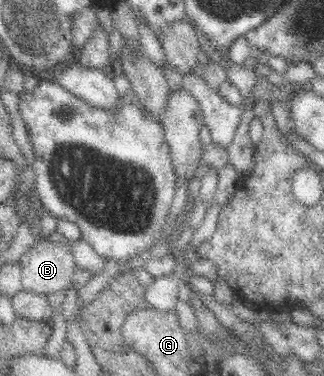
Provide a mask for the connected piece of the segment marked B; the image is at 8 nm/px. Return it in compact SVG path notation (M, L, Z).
M45 240L27 248L18 263L21 266L22 289L46 298L66 290L76 268L73 254L67 246Z

